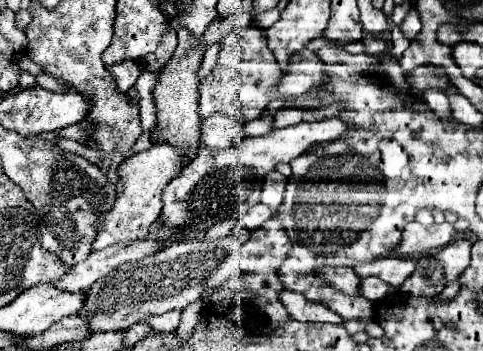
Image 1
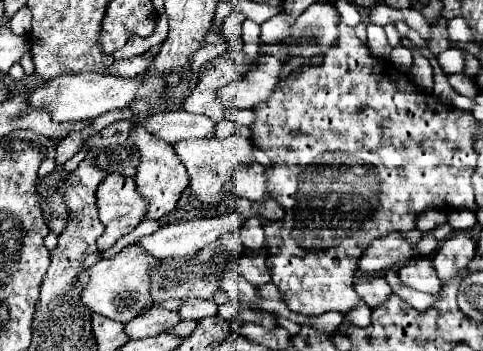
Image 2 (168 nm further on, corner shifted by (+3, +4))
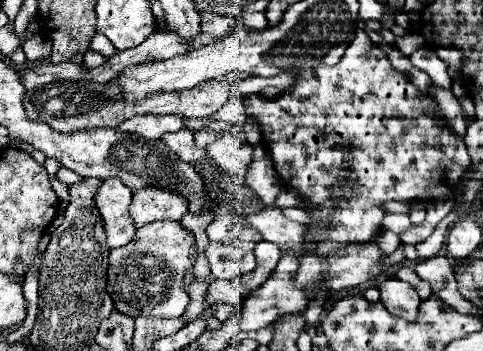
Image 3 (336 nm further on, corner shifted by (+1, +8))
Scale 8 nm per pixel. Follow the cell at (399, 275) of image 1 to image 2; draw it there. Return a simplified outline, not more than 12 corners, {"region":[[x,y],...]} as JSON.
{"region":[[429,258],[409,260],[397,276],[409,288],[439,294]]}

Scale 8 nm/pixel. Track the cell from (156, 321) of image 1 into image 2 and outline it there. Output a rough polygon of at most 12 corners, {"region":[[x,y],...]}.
{"region":[[185,300],[181,320],[203,320],[217,314],[213,300]]}

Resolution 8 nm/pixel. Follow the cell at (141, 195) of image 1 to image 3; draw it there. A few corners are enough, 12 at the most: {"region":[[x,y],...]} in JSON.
{"region":[[119,178],[97,190],[107,246],[131,242],[131,190]]}

